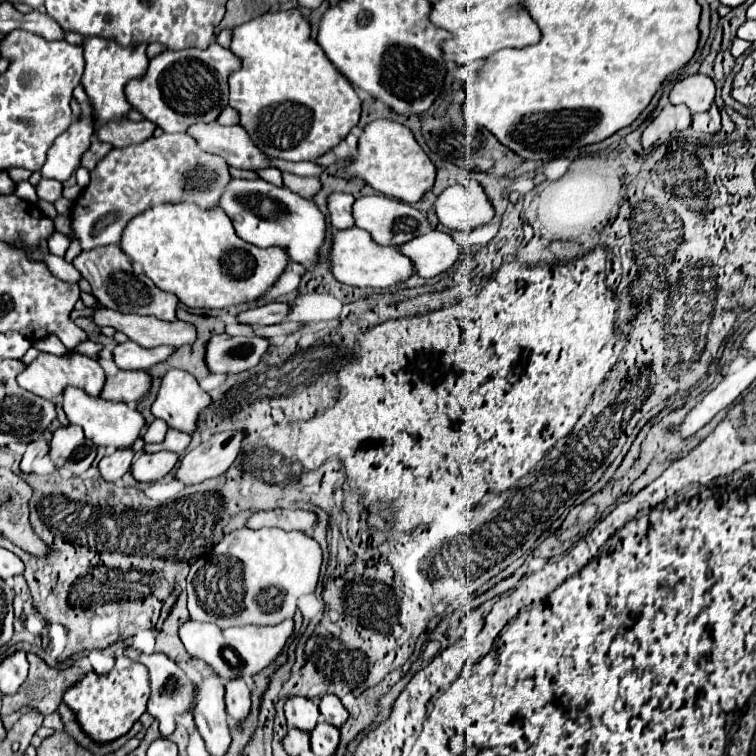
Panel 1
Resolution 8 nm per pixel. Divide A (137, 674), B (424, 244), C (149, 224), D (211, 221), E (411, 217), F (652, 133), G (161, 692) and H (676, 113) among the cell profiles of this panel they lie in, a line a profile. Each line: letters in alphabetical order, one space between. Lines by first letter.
A
B
C D
E
F H
G

